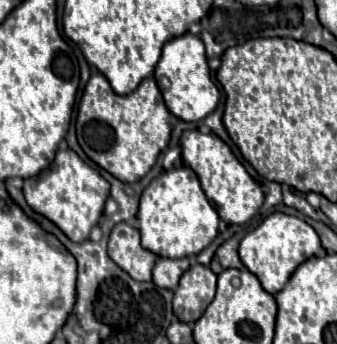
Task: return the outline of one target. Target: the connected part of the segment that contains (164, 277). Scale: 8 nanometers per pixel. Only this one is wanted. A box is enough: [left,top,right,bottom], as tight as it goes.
[153,258,189,290]

